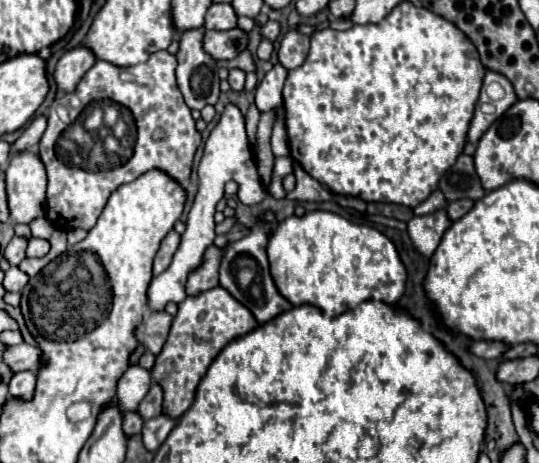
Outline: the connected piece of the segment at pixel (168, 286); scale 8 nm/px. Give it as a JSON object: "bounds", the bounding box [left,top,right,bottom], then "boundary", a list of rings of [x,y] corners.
{"bounds":[148,104,268,312],"boundary":[[[226,104],[218,124],[214,126],[214,130],[210,132],[206,144],[204,144],[204,156],[198,164],[198,178],[200,178],[200,186],[198,186],[198,194],[196,200],[188,212],[188,220],[186,220],[186,230],[180,236],[180,246],[174,254],[172,264],[168,266],[168,270],[164,270],[162,274],[154,276],[150,286],[148,286],[148,308],[152,312],[162,312],[166,308],[168,302],[182,302],[186,298],[186,280],[188,276],[198,270],[204,262],[204,252],[208,246],[212,246],[214,238],[216,238],[216,224],[214,224],[214,208],[216,204],[222,200],[224,196],[224,184],[228,180],[238,182],[240,190],[238,190],[238,200],[242,204],[258,204],[262,202],[268,192],[258,176],[258,166],[256,166],[256,156],[254,156],[254,148],[252,142],[246,136],[246,116],[242,114],[242,110],[236,104]]]}

